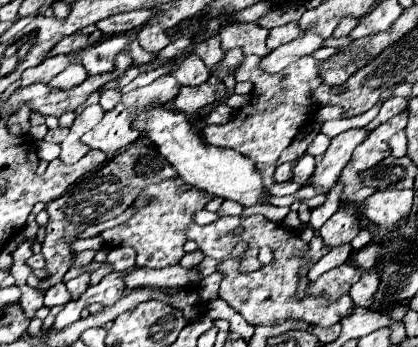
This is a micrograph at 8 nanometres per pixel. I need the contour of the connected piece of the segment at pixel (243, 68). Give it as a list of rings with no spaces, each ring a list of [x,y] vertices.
[[[245,56],[243,64],[239,66],[239,72],[235,72],[237,82],[251,80],[255,84],[251,102],[247,106],[243,106],[233,116],[231,122],[227,122],[223,126],[217,126],[217,124],[205,126],[201,136],[203,136],[203,142],[209,146],[231,148],[231,150],[241,152],[249,160],[253,160],[255,168],[259,168],[259,172],[263,176],[263,186],[267,188],[267,194],[287,196],[287,194],[295,194],[299,190],[299,186],[273,184],[273,172],[277,168],[279,154],[291,144],[291,140],[299,132],[307,130],[309,124],[305,124],[305,122],[309,120],[311,112],[317,108],[317,104],[311,100],[311,90],[317,88],[319,84],[323,84],[321,76],[317,74],[319,60],[315,60],[313,56],[303,56],[303,58],[295,60],[293,64],[289,64],[283,72],[277,72],[277,74],[263,72],[257,66],[259,60],[261,60],[259,56]]]

